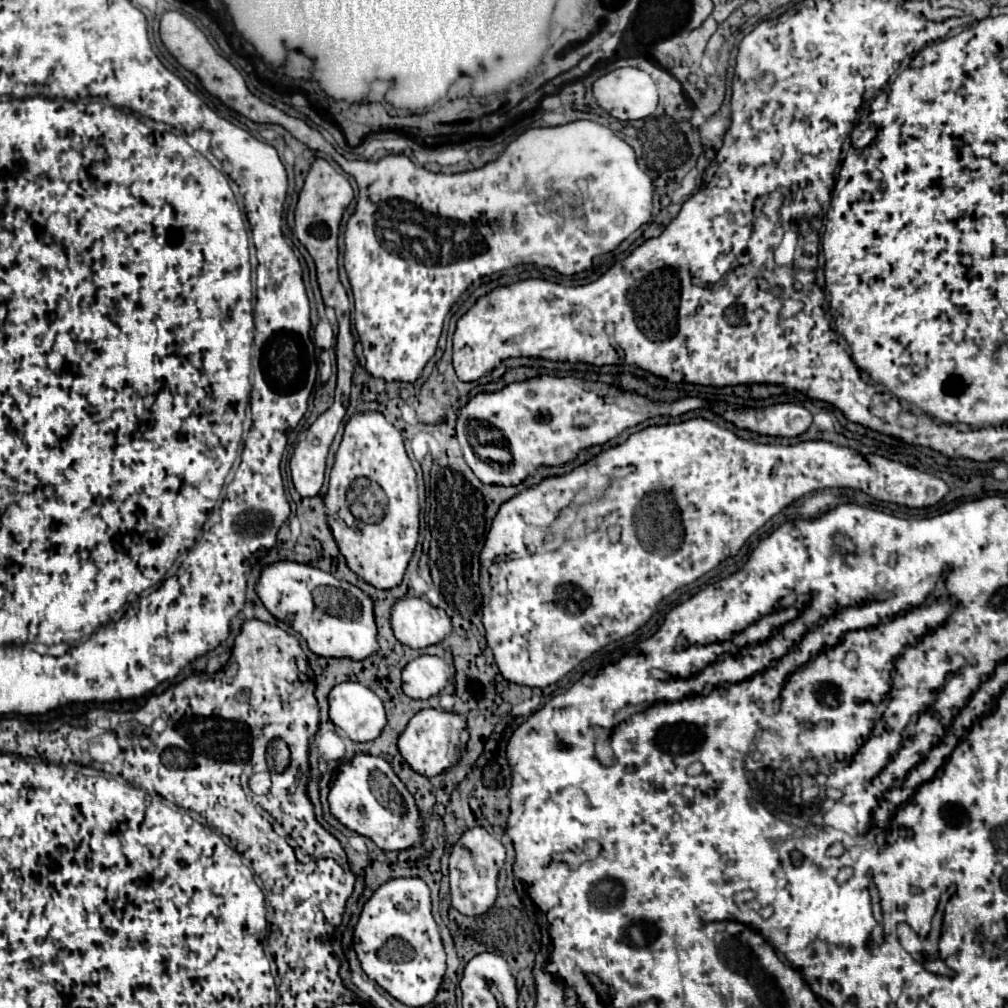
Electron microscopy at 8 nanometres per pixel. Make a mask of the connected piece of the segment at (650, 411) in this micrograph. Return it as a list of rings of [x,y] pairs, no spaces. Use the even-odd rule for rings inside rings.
[[[538,377],[538,379],[526,381],[526,383],[512,383],[498,393],[484,393],[484,395],[478,395],[472,401],[468,401],[468,405],[464,405],[460,409],[456,437],[462,445],[468,467],[474,471],[474,475],[482,483],[514,487],[514,485],[520,485],[522,481],[526,481],[528,477],[532,477],[534,471],[542,465],[558,467],[558,465],[574,461],[580,451],[584,451],[592,445],[608,443],[610,439],[618,437],[624,429],[636,427],[642,421],[650,419],[654,415],[654,409],[656,409],[656,415],[680,417],[688,411],[704,409],[704,407],[708,407],[706,401],[696,399],[696,397],[686,397],[686,399],[680,399],[674,403],[656,403],[644,395],[618,391],[614,387],[596,387],[596,391],[592,393],[588,381],[574,379],[574,377],[562,377],[562,379],[560,377]]]

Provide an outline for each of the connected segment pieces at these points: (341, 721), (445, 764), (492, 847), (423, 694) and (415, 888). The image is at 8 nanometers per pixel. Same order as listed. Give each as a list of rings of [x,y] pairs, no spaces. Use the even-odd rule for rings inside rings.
[[[348,681],[344,685],[336,685],[336,689],[332,689],[328,699],[330,699],[330,719],[340,731],[346,733],[348,739],[356,743],[366,743],[380,737],[382,729],[386,727],[386,711],[382,699],[372,689],[364,687],[362,683]]]
[[[424,709],[412,717],[408,723],[408,729],[400,735],[398,749],[406,763],[424,777],[434,777],[444,773],[450,765],[456,765],[466,751],[468,743],[468,723],[462,715],[450,713],[450,711],[438,711],[438,709]]]
[[[476,827],[466,831],[460,837],[460,841],[454,845],[452,857],[450,857],[452,907],[470,917],[484,915],[498,897],[498,873],[504,865],[504,859],[506,859],[504,845],[486,829]]]
[[[422,655],[410,661],[402,673],[402,689],[412,699],[430,699],[444,691],[448,683],[448,665],[440,657]]]
[[[420,877],[390,879],[364,905],[354,929],[354,949],[366,975],[410,1007],[434,1001],[446,973],[446,951],[432,917],[430,889]]]

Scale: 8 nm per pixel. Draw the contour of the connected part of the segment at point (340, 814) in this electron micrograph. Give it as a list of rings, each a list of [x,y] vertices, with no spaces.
[[[356,755],[350,763],[342,763],[336,781],[330,783],[328,803],[338,821],[372,839],[382,851],[402,851],[422,845],[424,841],[424,819],[416,807],[414,795],[382,757]]]

